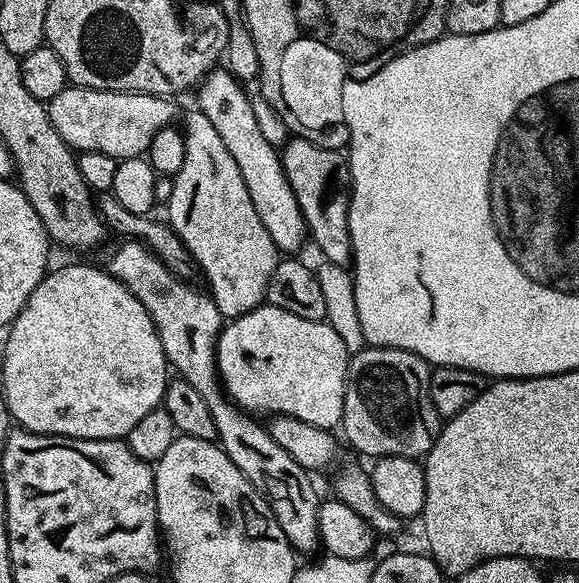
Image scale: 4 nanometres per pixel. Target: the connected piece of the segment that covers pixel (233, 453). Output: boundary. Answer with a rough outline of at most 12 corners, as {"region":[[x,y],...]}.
{"region":[[142,242],[104,269],[144,304],[167,363],[295,551],[319,549],[311,475],[218,376],[224,319]]}

